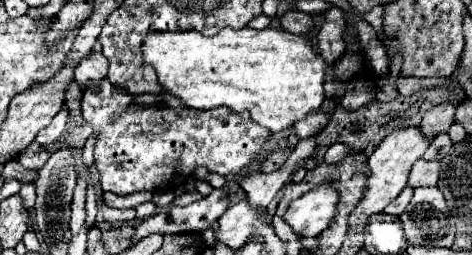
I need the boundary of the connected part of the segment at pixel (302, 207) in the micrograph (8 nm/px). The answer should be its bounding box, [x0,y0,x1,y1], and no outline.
[285,182,339,236]

